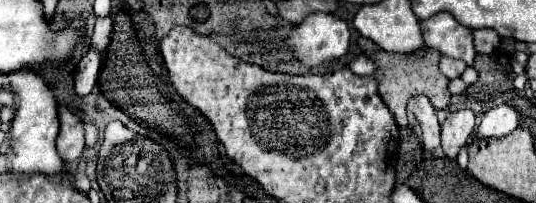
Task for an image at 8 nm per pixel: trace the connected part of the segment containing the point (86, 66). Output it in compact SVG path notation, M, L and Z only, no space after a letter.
M91 45L85 47L85 53L79 61L79 69L77 69L77 75L75 75L75 91L77 95L89 95L95 81L97 81L97 73L99 73L99 67L101 67L101 55L97 49L93 49Z

